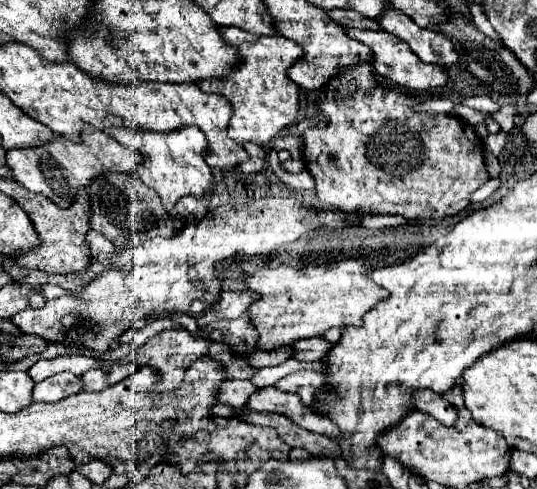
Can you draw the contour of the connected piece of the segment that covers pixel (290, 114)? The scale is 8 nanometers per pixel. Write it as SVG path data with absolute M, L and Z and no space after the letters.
M223 27L221 35L227 43L239 49L241 65L225 79L209 79L199 83L199 87L205 93L223 95L231 103L233 117L229 125L229 137L235 143L267 145L271 139L281 135L283 129L291 127L297 117L301 87L289 79L287 69L303 57L303 49L283 35L253 35L235 27Z

